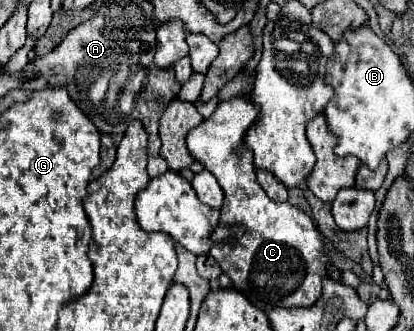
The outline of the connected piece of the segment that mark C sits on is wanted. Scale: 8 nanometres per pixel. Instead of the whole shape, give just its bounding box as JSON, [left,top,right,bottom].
[186,97,328,313]

